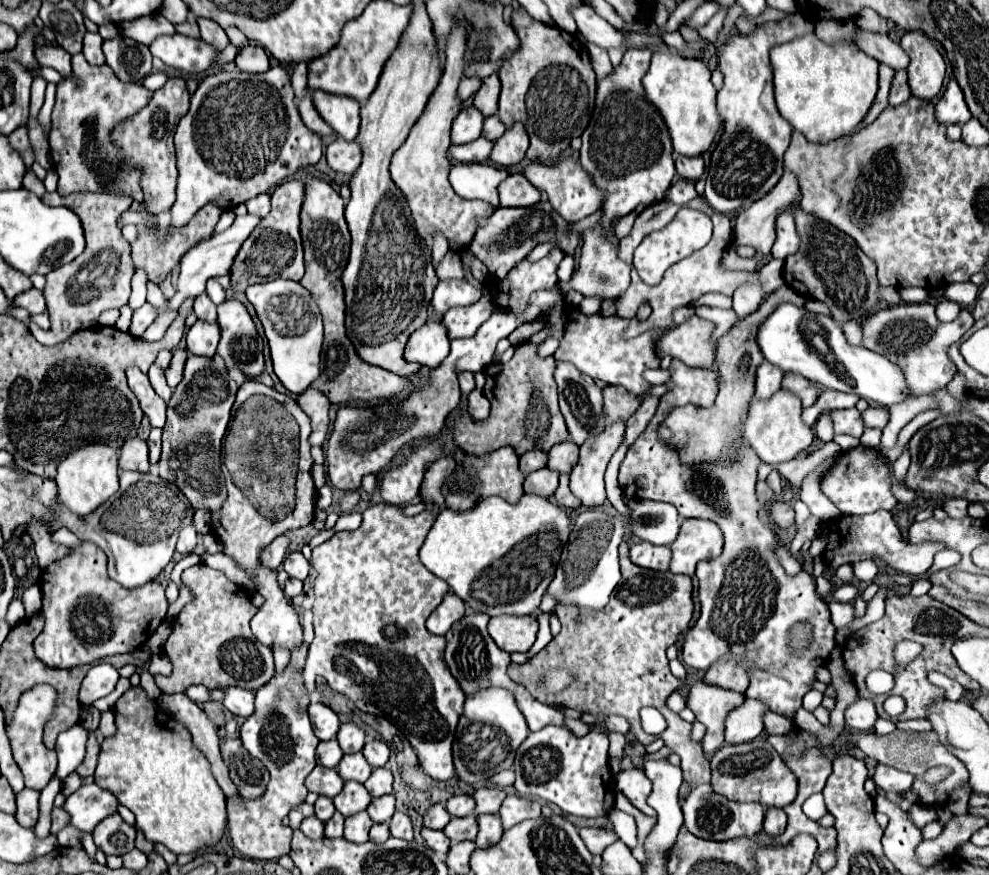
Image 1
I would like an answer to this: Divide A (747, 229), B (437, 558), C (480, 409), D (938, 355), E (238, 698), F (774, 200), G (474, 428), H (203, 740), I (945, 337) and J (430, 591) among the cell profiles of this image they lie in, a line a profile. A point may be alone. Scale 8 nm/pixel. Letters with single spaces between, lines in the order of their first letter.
A F
B
C
D I
E
G
H
J

